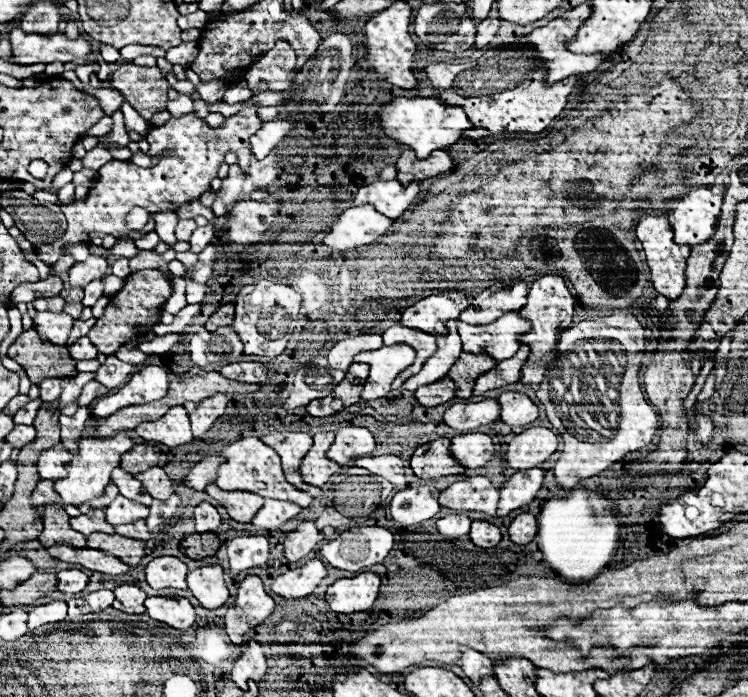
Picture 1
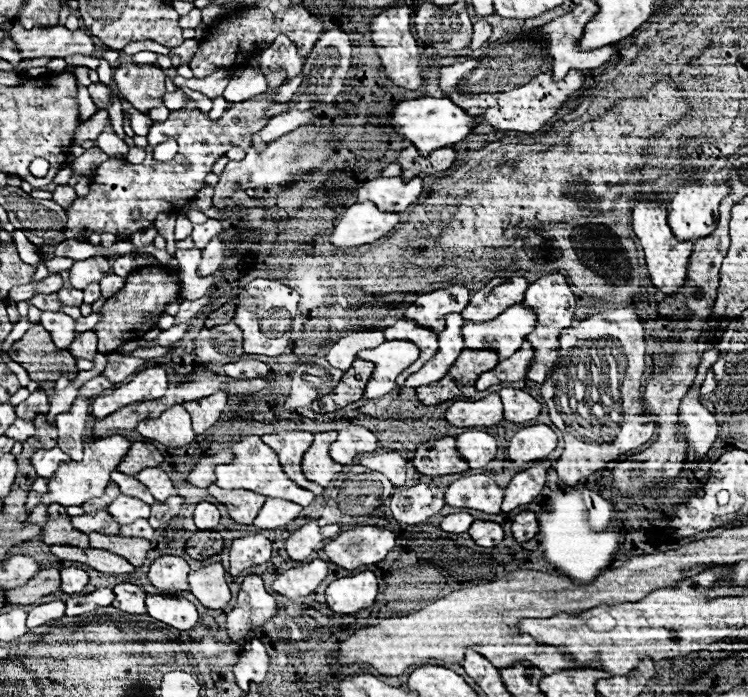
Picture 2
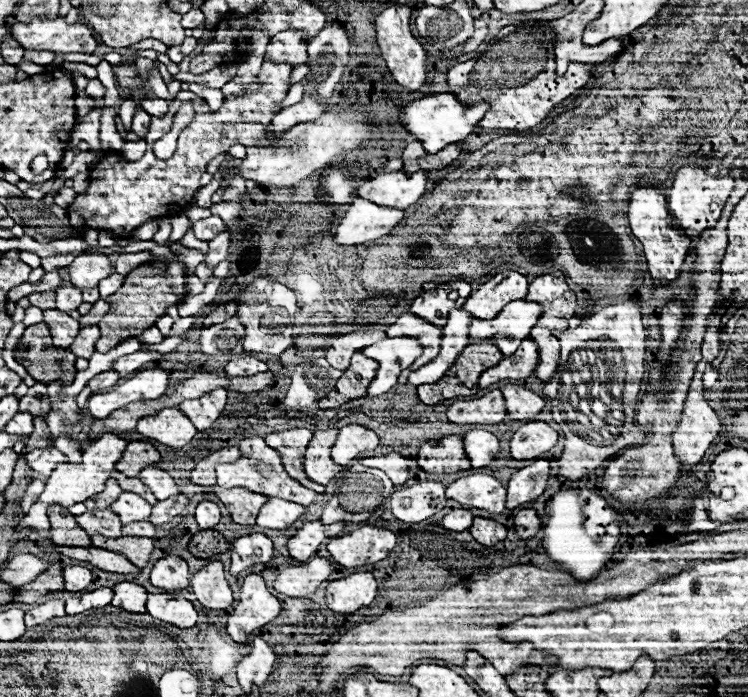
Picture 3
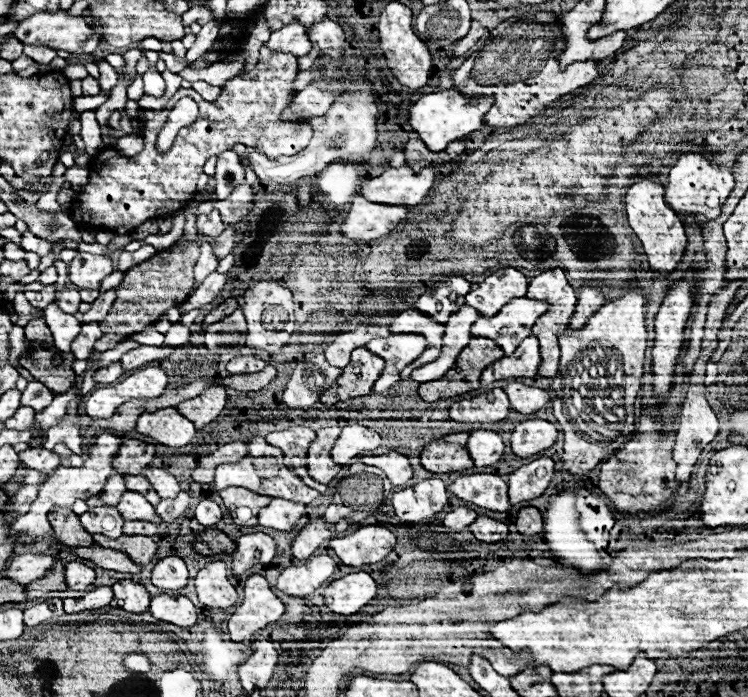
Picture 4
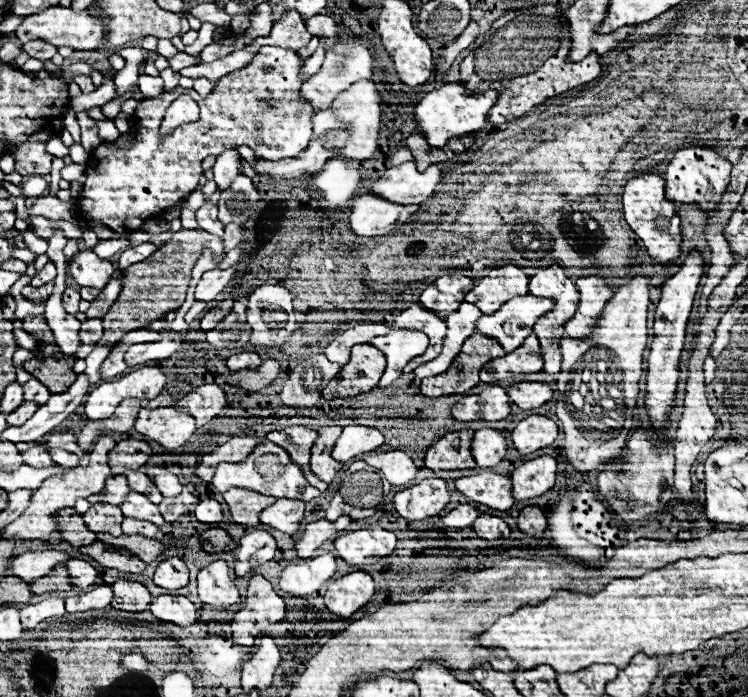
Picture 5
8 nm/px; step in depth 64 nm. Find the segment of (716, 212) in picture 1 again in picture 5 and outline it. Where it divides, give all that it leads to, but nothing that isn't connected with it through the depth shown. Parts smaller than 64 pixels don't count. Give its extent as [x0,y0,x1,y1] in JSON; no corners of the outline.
[666,148,732,212]

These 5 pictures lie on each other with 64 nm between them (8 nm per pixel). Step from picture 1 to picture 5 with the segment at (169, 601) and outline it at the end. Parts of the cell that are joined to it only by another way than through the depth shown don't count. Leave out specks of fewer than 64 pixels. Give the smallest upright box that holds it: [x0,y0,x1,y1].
[148,596,196,626]

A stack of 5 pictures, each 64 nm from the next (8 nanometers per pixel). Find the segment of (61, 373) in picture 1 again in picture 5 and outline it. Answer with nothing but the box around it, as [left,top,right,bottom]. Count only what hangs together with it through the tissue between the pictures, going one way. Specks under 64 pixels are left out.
[22,352,76,394]

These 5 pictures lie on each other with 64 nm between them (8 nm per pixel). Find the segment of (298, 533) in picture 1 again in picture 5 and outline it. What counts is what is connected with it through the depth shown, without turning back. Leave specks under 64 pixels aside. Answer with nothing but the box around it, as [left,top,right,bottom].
[296,520,346,558]

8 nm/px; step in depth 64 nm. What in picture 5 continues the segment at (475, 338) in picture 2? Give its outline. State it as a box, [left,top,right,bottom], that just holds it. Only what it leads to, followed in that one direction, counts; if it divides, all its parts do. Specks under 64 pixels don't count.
[476,296,554,352]

